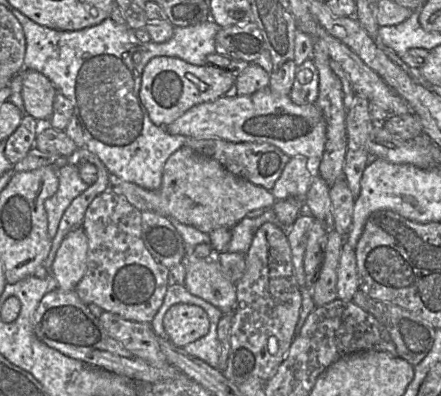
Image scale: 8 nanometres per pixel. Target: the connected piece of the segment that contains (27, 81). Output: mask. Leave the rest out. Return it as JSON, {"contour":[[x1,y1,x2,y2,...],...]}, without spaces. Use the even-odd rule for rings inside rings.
{"contour":[[24,69,22,78,22,99,25,113,41,124,47,124,53,108,53,101,58,92,52,82,35,70]]}

